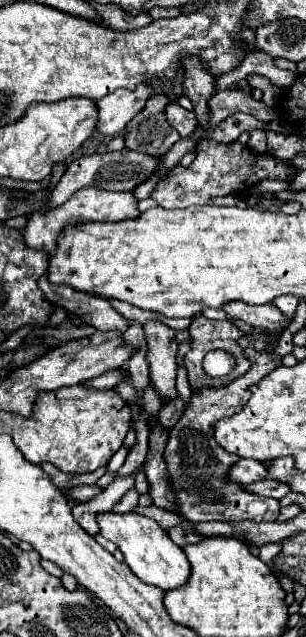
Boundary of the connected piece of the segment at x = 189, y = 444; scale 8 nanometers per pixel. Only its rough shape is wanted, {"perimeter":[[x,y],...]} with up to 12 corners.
{"perimeter":[[247,347],[251,369],[193,393],[165,463],[187,521],[275,521],[277,499],[227,479],[231,417],[281,357]]}

